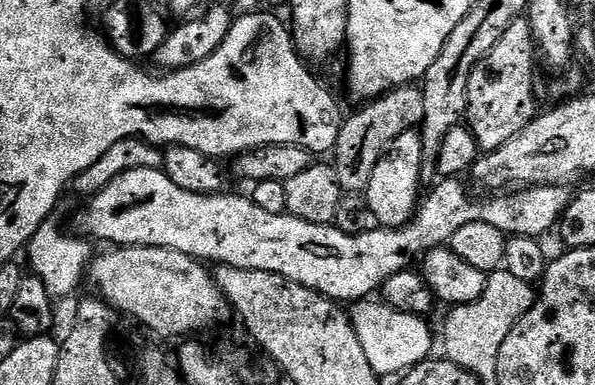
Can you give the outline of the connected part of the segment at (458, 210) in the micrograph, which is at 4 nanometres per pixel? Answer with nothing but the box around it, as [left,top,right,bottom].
[78,169,572,303]

